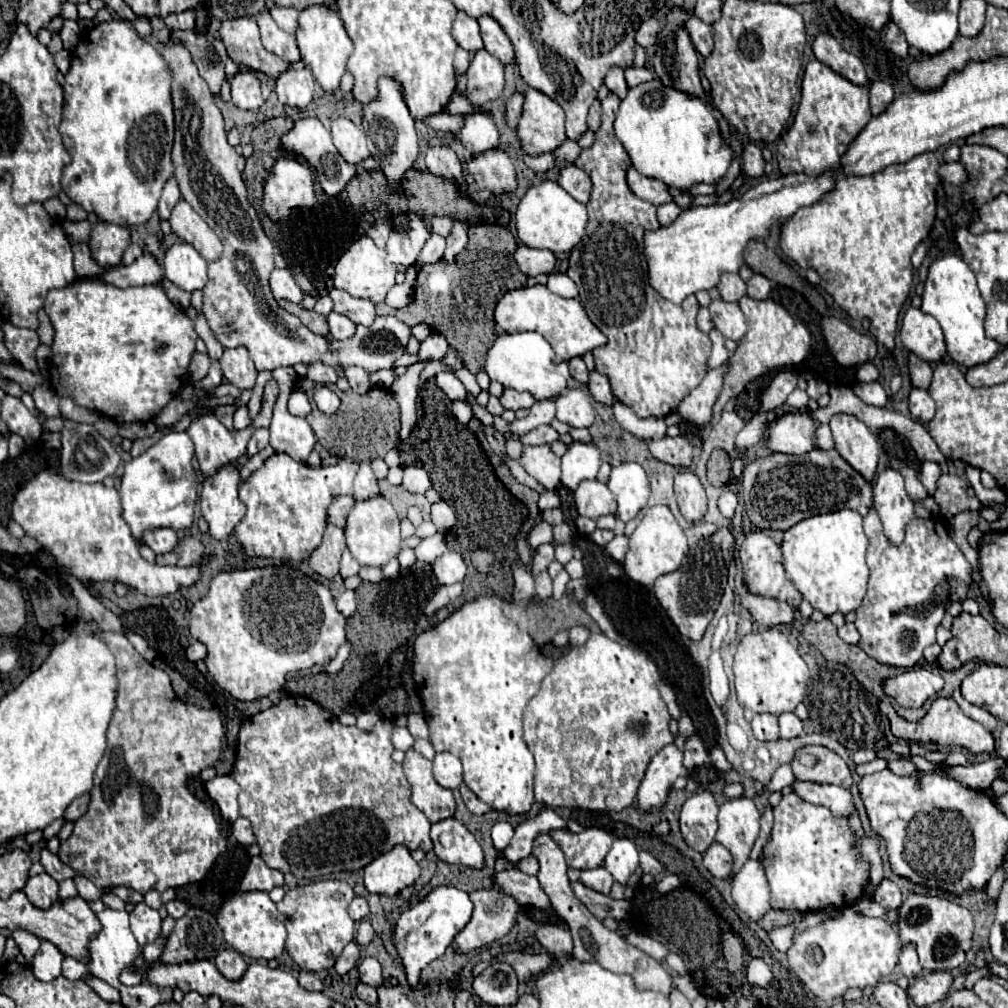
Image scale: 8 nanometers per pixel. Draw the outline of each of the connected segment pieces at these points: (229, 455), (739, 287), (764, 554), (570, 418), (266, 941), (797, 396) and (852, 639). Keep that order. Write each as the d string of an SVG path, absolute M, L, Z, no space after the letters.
M203 415L195 419L189 425L187 435L195 443L203 477L211 477L225 465L243 457L249 441L249 437L233 437L233 431L229 431L215 415Z
M737 273L723 275L723 279L719 281L717 289L719 289L719 293L721 293L721 297L725 301L739 301L747 293L747 285Z
M749 531L745 535L745 541L743 541L741 549L739 549L739 559L741 559L741 569L743 569L743 575L745 575L745 585L747 585L749 593L757 593L761 597L773 597L773 599L785 601L795 609L799 607L803 597L795 589L795 585L785 577L781 545L775 543L769 533L765 533L765 531Z
M567 389L557 397L557 419L571 427L589 427L595 419L589 403L589 393L581 389Z
M251 891L251 893L239 893L231 897L219 911L217 923L223 929L225 941L239 951L245 957L251 959L277 959L283 953L283 943L287 937L285 925L283 925L283 913L275 907L275 903L269 899L269 893L265 891Z
M795 389L795 391L787 397L787 405L791 405L791 407L805 407L807 401L809 401L809 397L807 397L807 393L801 391L801 389Z
M845 623L843 627L839 627L839 637L851 645L857 645L859 643L859 631L853 623Z

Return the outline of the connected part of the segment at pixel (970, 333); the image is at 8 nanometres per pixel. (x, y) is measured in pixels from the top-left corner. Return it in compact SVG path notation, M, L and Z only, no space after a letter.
M943 255L935 259L929 267L929 275L925 279L925 289L921 295L921 311L935 317L943 329L947 355L961 367L975 367L979 363L991 361L1005 345L995 343L985 337L983 321L985 321L985 303L979 295L975 275L969 265L959 255Z

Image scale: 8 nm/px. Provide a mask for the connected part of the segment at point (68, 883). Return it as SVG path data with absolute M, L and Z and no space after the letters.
M63 879L59 883L59 899L69 899L69 897L75 897L75 895L77 895L75 881L73 879Z

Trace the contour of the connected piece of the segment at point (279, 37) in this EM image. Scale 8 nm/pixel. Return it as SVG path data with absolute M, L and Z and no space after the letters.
M267 9L259 13L257 25L261 29L261 41L263 41L263 47L267 51L283 57L285 61L299 61L301 59L295 35L279 29Z

